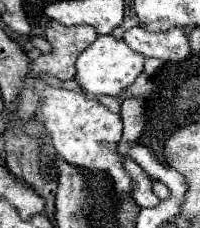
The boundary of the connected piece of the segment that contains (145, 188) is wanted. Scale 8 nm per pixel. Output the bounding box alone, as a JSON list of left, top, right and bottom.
[121,156,159,206]

